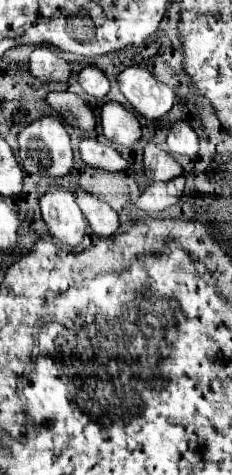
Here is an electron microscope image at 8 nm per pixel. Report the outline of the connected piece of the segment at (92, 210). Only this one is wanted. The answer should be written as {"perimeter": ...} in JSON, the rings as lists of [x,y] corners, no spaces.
{"perimeter":[[[76,188],[76,200],[78,200],[78,206],[82,208],[86,220],[90,222],[92,232],[98,238],[110,238],[116,232],[118,214],[104,200],[100,200],[96,194],[86,192],[82,188]]]}

